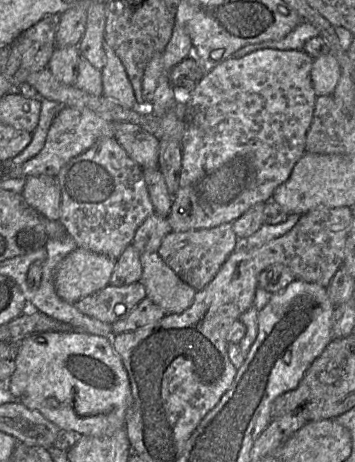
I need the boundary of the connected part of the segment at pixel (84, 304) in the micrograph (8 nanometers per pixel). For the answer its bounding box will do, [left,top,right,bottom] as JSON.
[74,282,146,324]

